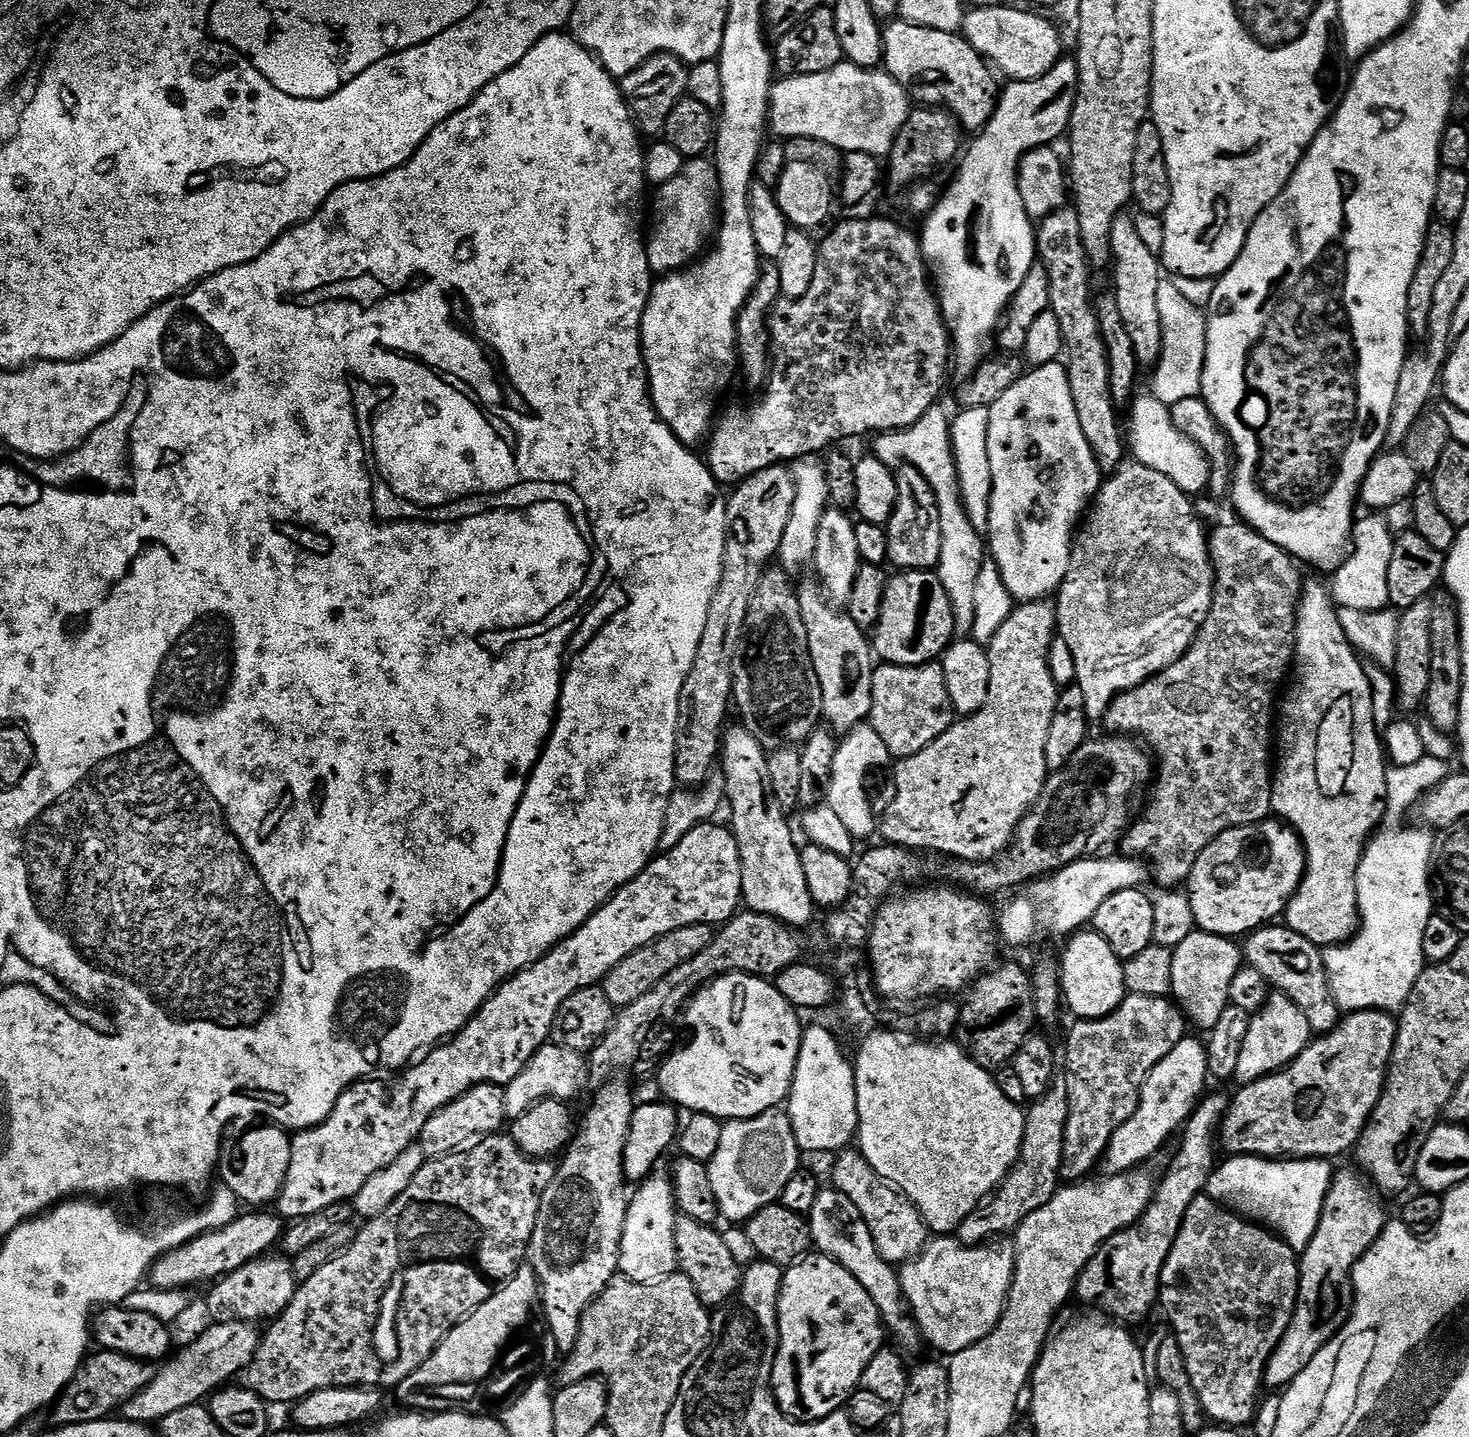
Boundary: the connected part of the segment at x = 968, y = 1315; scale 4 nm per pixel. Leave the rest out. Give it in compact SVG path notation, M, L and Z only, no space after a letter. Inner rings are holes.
M944 1234L929 1239L923 1252L899 1269L900 1289L911 1319L916 1319L921 1334L940 1352L955 1354L974 1346L1000 1321L1016 1262L1011 1247L988 1247L992 1246L962 1244Z

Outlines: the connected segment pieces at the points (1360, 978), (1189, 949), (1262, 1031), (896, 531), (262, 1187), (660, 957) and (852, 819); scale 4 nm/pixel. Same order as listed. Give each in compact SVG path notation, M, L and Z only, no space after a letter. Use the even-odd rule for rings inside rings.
M1425 754L1420 761L1408 766L1392 766L1388 769L1388 777L1386 778L1386 790L1388 791L1388 812L1384 816L1382 827L1373 835L1370 843L1364 849L1364 856L1360 859L1358 866L1358 874L1356 875L1356 883L1354 885L1354 908L1360 912L1360 929L1356 932L1356 937L1347 944L1341 942L1335 946L1329 947L1324 952L1324 970L1328 973L1328 984L1332 987L1332 997L1336 999L1337 1006L1345 1013L1365 1012L1368 1008L1375 1008L1386 1012L1395 1013L1397 1010L1404 1007L1404 1003L1408 1001L1410 990L1414 990L1414 982L1418 982L1421 972L1426 967L1424 959L1424 951L1422 950L1422 934L1426 930L1426 922L1434 915L1434 905L1432 903L1432 886L1430 883L1430 873L1432 870L1432 841L1433 833L1427 827L1419 826L1420 828L1400 828L1404 824L1404 815L1407 814L1408 808L1415 809L1423 800L1424 795L1431 792L1439 784L1450 775L1450 768L1447 768L1438 757L1432 754Z
M1199 930L1190 934L1173 951L1172 991L1175 1003L1189 1021L1192 1020L1203 1030L1218 1026L1222 1010L1229 1006L1228 991L1234 974L1242 967L1242 948L1235 939L1227 936L1216 936L1212 932Z
M1269 995L1267 1004L1253 1015L1250 1030L1246 1034L1246 1042L1242 1042L1242 1054L1238 1057L1238 1070L1235 1079L1241 1085L1260 1080L1272 1072L1291 1064L1298 1054L1313 1039L1314 1033L1310 1022L1306 1022L1306 1014L1298 1010L1298 1006L1288 996Z
M900 466L895 469L898 502L894 514L886 525L888 534L888 559L900 570L923 572L939 565L942 554L942 522L940 503L932 493L930 482L922 478L917 468Z
M279 1126L252 1128L240 1140L233 1160L225 1159L222 1183L234 1190L237 1198L248 1206L268 1206L279 1196L286 1182L286 1170L290 1170L292 1142L289 1133Z
M711 924L682 926L662 938L634 950L634 954L622 958L622 962L618 962L618 966L614 966L604 975L602 987L606 998L610 998L612 1007L617 1010L630 1006L630 1002L638 1002L638 998L642 998L642 994L646 994L649 990L654 990L654 986L658 986L658 982L662 982L662 978L666 978L666 974L670 974L670 970L678 970L678 966L682 966L682 962L690 962L690 958L694 958L694 954L698 954L704 947L710 946L713 935L714 928Z
M868 722L858 725L836 745L834 774L830 778L830 794L826 806L834 810L834 814L838 814L838 819L845 824L846 830L850 830L850 834L857 841L863 842L867 836L877 835L878 816L872 813L872 800L868 797L868 775L875 768L889 763L889 760L886 742L878 738L878 730L874 730Z

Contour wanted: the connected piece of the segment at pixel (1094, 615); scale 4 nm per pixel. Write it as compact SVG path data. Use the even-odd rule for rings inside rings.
M1128 458L1101 483L1099 492L1091 501L1086 519L1079 525L1078 531L1075 533L1072 541L1070 566L1066 578L1058 589L1054 607L1059 639L1064 640L1066 646L1070 646L1070 654L1074 654L1074 666L1076 667L1074 682L1080 687L1082 695L1086 698L1086 714L1089 721L1103 721L1109 706L1116 701L1116 697L1144 684L1150 677L1166 670L1176 660L1181 660L1195 640L1197 632L1200 631L1200 625L1204 623L1204 619L1212 610L1214 573L1212 558L1208 554L1208 536L1206 528L1204 532L1203 526L1205 527L1205 525L1197 515L1193 501L1188 500L1191 500L1189 493L1182 491L1174 482L1170 482L1170 478L1166 478L1166 474L1158 474L1158 470L1150 470L1150 466L1139 464L1134 458Z

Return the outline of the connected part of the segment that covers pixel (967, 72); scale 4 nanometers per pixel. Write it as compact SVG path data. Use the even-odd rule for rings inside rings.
M899 18L893 19L883 33L883 71L894 77L913 101L920 100L916 102L951 112L959 120L961 129L968 131L969 128L972 134L988 125L996 112L997 77L988 61L977 54L963 35L930 30Z

